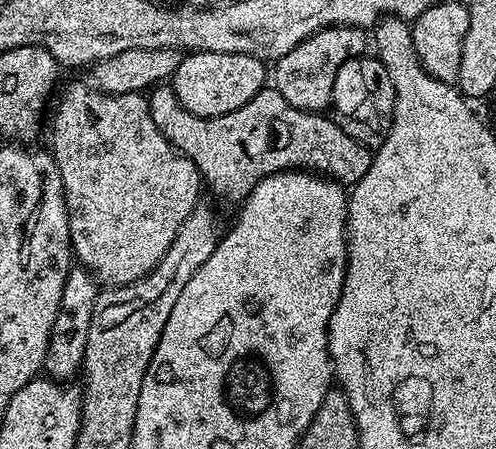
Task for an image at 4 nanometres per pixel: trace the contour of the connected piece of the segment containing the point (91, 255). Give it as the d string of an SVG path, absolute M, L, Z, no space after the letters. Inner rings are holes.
M89 84L87 85L72 86L54 113L52 152L56 167L60 171L60 179L66 196L66 210L70 224L70 247L77 264L94 274L103 286L127 285L144 275L148 275L148 271L152 271L152 267L156 267L156 263L160 263L160 259L164 259L164 255L168 251L168 247L172 247L172 239L176 239L184 219L188 219L188 215L200 203L198 192L203 192L204 182L198 173L198 168L192 163L192 159L188 159L170 146L168 139L164 139L164 135L156 127L156 123L152 123L149 100L142 93L104 93Z

